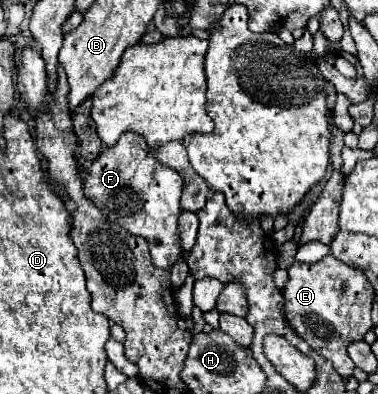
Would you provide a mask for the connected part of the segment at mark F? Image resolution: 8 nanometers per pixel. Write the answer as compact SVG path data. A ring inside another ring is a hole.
M125 131L125 135L121 135L113 147L103 149L91 163L83 179L83 191L85 197L95 203L109 221L149 243L149 253L155 267L169 269L183 257L177 233L177 219L181 213L181 183L179 173L161 165L141 135Z

